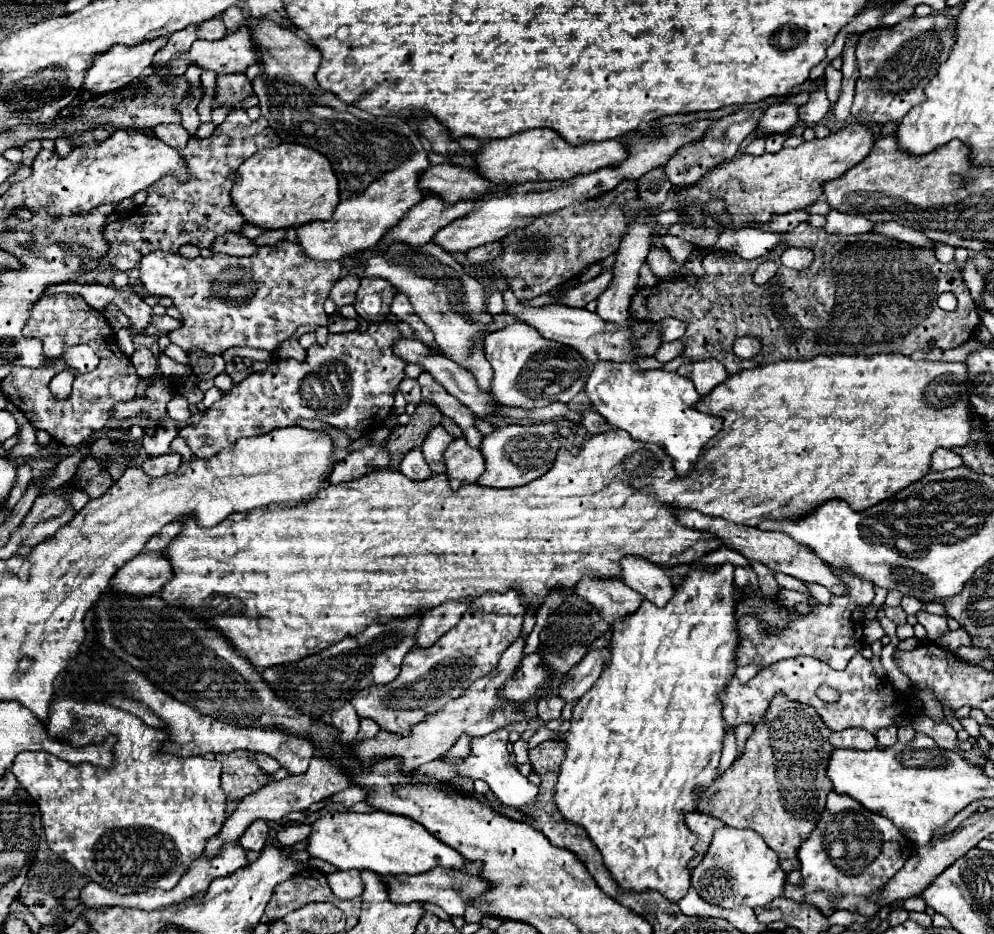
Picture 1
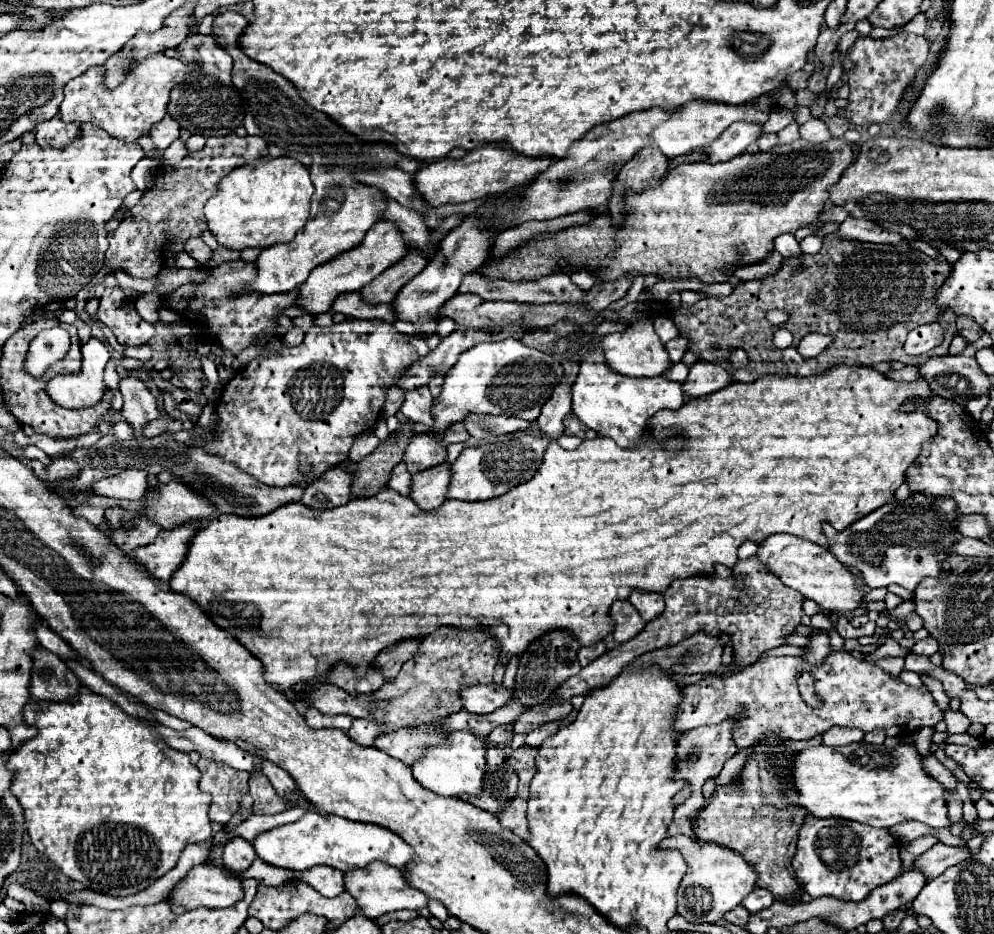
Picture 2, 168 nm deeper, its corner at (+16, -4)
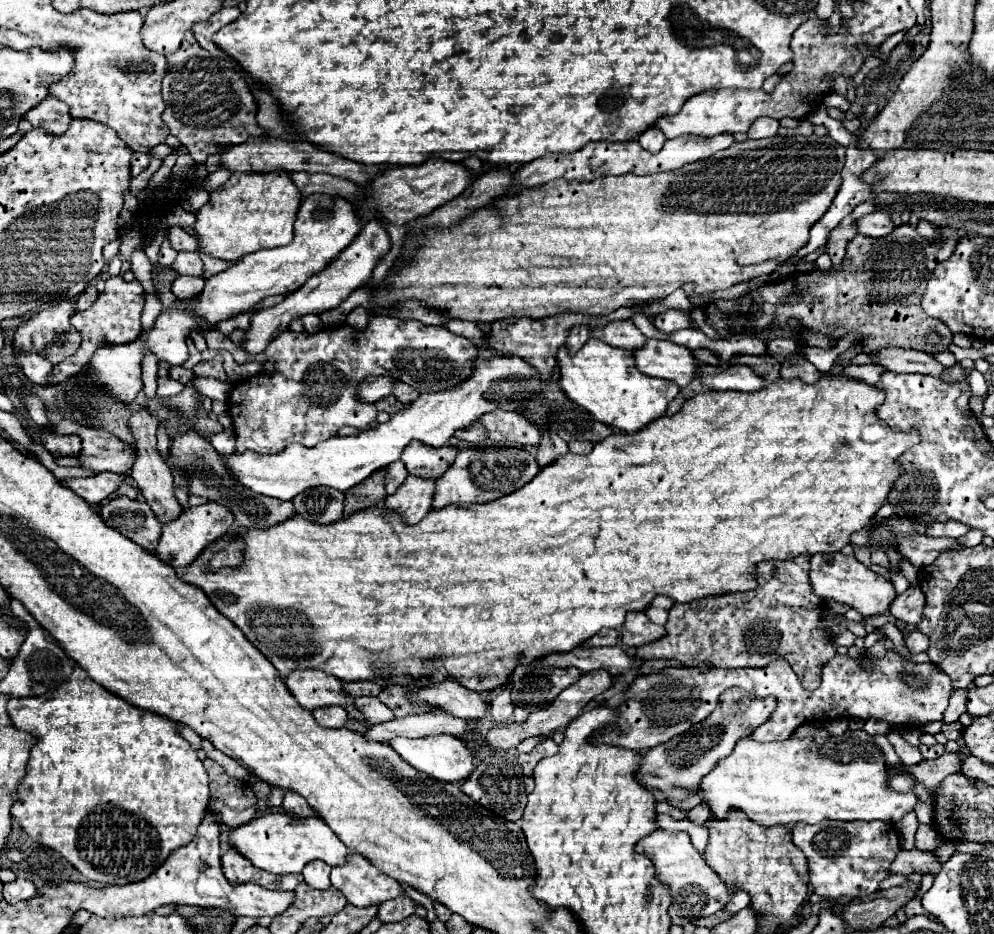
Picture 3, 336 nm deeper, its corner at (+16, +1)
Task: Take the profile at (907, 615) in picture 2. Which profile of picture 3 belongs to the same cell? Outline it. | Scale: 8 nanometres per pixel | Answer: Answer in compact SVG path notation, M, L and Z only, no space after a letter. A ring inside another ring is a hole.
M910 586L904 594L896 596L896 600L890 604L892 616L906 624L918 624L922 618L922 608L924 608L924 594L920 588L914 586Z

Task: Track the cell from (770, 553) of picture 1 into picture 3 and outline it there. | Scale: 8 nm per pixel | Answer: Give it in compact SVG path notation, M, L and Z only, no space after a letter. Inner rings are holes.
M834 552L834 554L812 554L810 556L810 586L812 592L816 592L816 596L824 598L824 600L836 600L836 602L844 602L850 604L850 608L858 610L864 616L878 616L884 614L890 606L890 602L896 598L894 586L890 580L874 574L870 568L866 568L864 564L860 564L856 558L852 556L844 556L842 552Z

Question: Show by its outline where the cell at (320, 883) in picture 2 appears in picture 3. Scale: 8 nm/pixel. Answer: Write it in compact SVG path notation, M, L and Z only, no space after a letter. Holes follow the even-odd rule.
M312 860L306 864L302 876L304 876L304 882L316 890L328 890L332 888L332 882L330 882L330 866L320 862L320 860Z

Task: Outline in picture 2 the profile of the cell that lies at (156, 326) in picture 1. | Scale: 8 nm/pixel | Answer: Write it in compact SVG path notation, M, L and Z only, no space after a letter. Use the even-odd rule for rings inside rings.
M108 287L94 315L116 335L120 345L144 345L154 335L154 325L146 323L134 309L134 297L138 297L138 291Z

